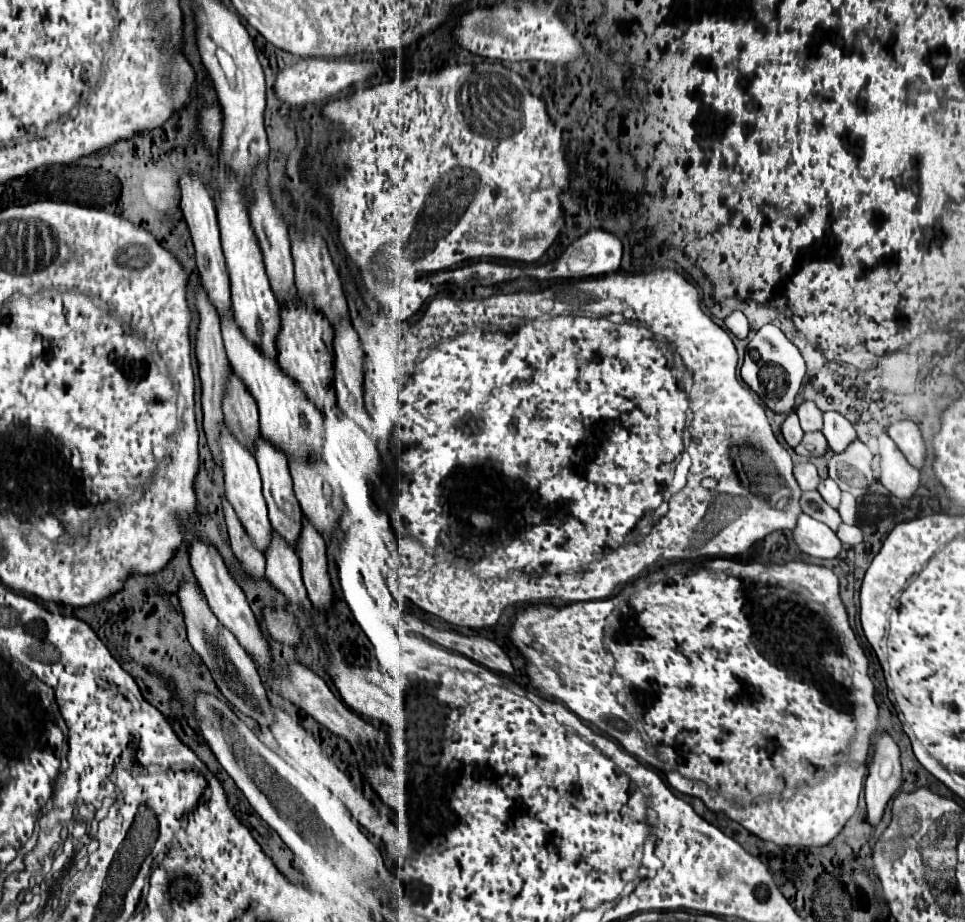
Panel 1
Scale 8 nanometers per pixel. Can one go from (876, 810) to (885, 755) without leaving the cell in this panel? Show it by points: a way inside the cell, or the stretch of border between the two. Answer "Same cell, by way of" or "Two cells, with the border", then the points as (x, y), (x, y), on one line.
Same cell, by way of (876, 778), (876, 768)

